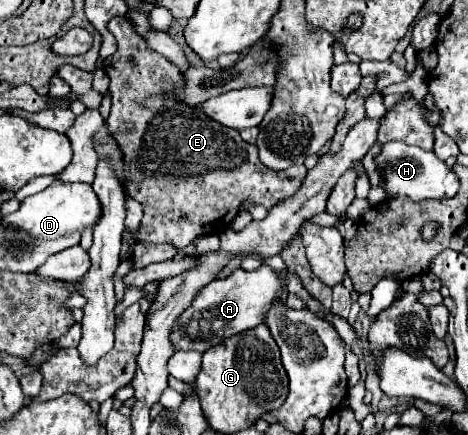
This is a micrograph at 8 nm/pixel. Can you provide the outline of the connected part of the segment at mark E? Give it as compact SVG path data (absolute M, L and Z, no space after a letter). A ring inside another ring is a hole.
M114 17L107 28L116 37L118 51L104 61L104 71L110 77L108 91L112 97L112 111L106 127L118 143L120 153L124 155L122 187L126 191L126 197L138 201L144 209L138 231L132 233L124 229L124 239L170 243L182 249L196 237L226 229L228 223L232 223L232 219L236 217L238 207L244 199L252 199L254 203L270 209L278 205L278 201L288 199L290 195L294 195L294 191L298 191L308 173L304 165L294 165L278 173L262 165L256 145L246 143L236 129L222 127L220 123L214 123L214 119L210 119L208 115L202 115L202 111L198 111L196 107L186 107L186 103L178 103L172 97L174 87L182 83L182 73L164 55L150 49L126 17Z

